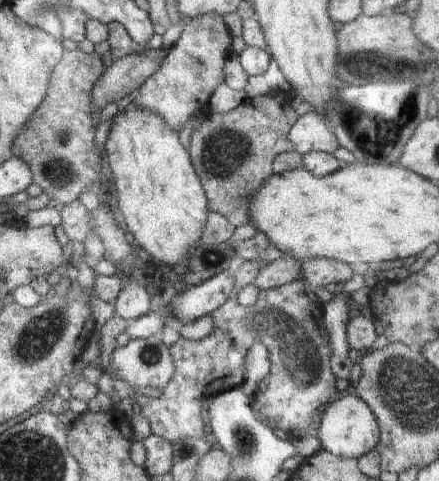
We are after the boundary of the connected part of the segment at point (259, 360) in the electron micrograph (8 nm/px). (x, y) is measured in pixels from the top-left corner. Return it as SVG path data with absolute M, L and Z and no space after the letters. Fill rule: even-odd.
M255 341L249 347L244 359L244 371L246 377L240 388L249 397L255 393L255 389L258 392L259 382L265 379L271 371L270 353L261 341Z

